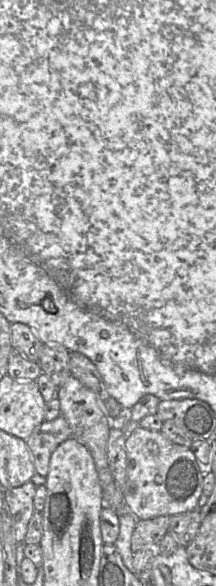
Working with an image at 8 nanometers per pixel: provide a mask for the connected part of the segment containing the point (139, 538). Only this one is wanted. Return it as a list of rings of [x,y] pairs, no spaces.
[[[169,517],[138,520],[131,538],[131,551],[134,553],[140,549],[150,549],[154,557],[160,554],[158,543],[169,531]]]

